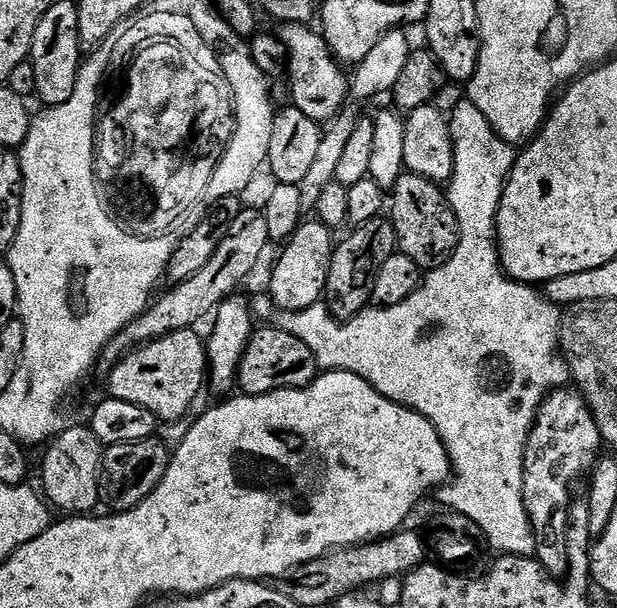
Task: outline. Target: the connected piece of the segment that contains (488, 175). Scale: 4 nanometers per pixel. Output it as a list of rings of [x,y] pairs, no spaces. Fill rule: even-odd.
[[[469,102],[456,105],[454,113],[451,111],[448,119],[450,133],[454,139],[454,169],[448,181],[448,199],[452,210],[456,214],[460,235],[458,245],[454,247],[454,253],[450,256],[448,262],[444,262],[444,266],[429,269],[423,275],[422,283],[419,284],[415,292],[408,294],[408,298],[404,298],[404,302],[400,302],[391,308],[367,307],[366,311],[361,312],[359,316],[354,316],[351,320],[339,320],[322,302],[308,306],[306,310],[282,312],[266,294],[252,300],[252,312],[259,321],[269,322],[273,327],[292,334],[292,338],[300,338],[300,342],[304,342],[304,346],[308,346],[308,350],[312,350],[319,369],[356,374],[360,378],[364,378],[364,382],[368,382],[384,398],[402,404],[406,408],[411,408],[413,412],[419,412],[421,416],[428,418],[428,422],[432,422],[432,426],[438,431],[440,438],[444,442],[446,452],[450,456],[450,466],[454,475],[448,486],[437,489],[436,496],[439,496],[446,503],[446,506],[449,506],[453,511],[472,518],[472,522],[476,522],[476,526],[480,526],[485,543],[490,543],[495,548],[495,553],[533,557],[536,552],[534,531],[526,513],[524,494],[522,493],[522,487],[524,486],[524,474],[522,473],[524,470],[524,454],[526,453],[526,443],[530,437],[534,419],[539,406],[542,405],[542,401],[546,399],[549,393],[555,391],[559,386],[565,385],[571,379],[570,370],[566,367],[563,357],[560,355],[560,337],[562,335],[564,312],[559,305],[552,303],[539,289],[537,292],[536,289],[529,288],[528,285],[521,284],[518,280],[509,280],[506,277],[509,275],[502,267],[502,261],[498,259],[498,207],[506,189],[506,182],[510,178],[510,171],[514,169],[515,145],[504,142],[504,138],[497,136],[492,130],[492,122],[488,122],[488,118],[484,118],[484,114],[480,114],[480,110],[476,110],[476,106]]]

